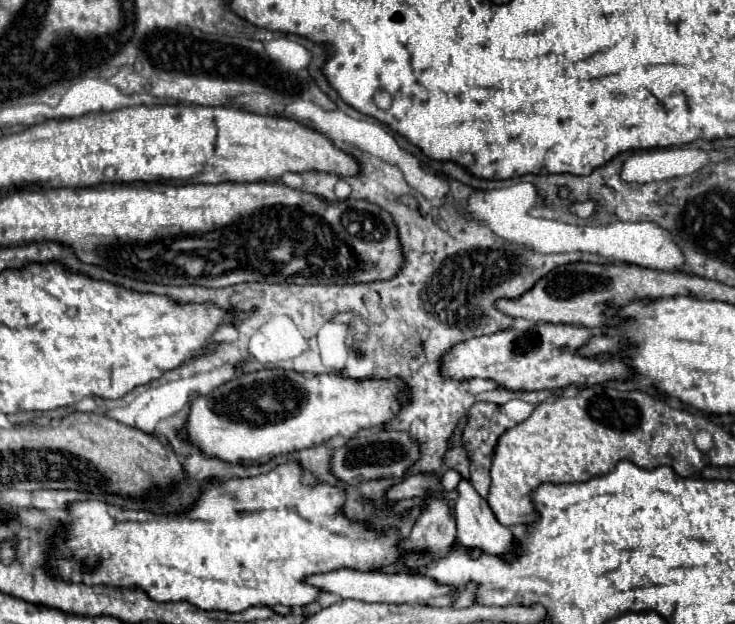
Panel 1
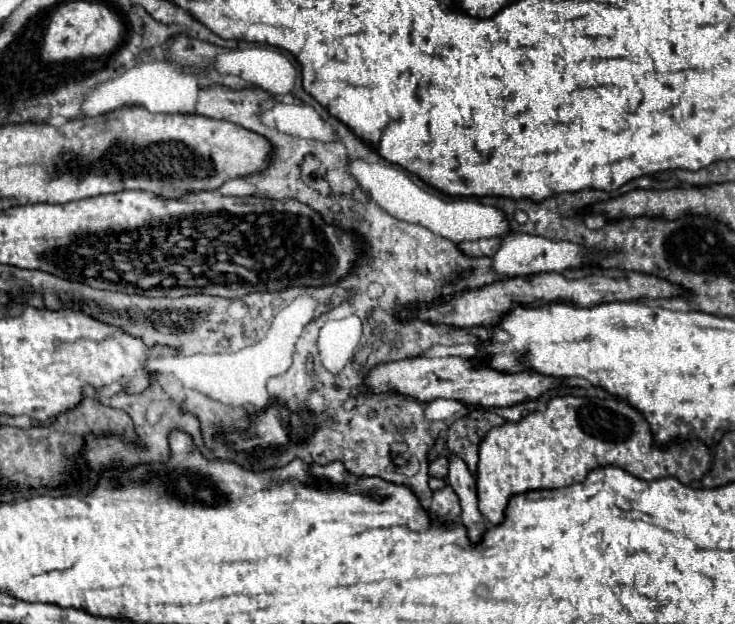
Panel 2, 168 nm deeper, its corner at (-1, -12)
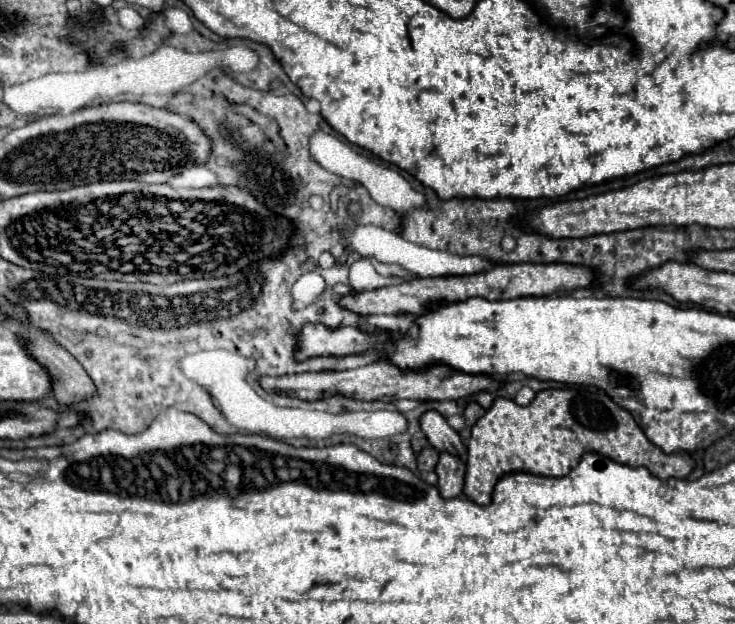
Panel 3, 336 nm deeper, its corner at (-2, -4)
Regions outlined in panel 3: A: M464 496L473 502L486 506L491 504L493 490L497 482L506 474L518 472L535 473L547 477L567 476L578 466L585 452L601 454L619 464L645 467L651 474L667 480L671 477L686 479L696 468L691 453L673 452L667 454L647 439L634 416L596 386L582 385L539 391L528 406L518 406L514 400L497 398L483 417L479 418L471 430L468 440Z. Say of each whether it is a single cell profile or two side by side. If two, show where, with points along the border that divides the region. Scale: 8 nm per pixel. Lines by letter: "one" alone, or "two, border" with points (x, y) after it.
A: one

